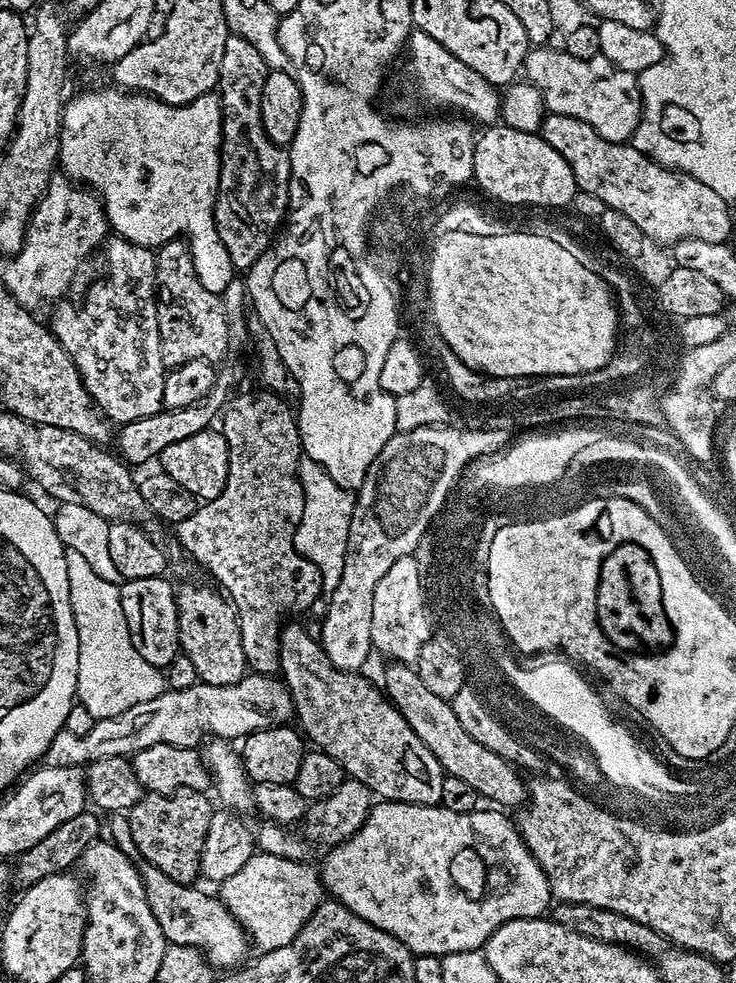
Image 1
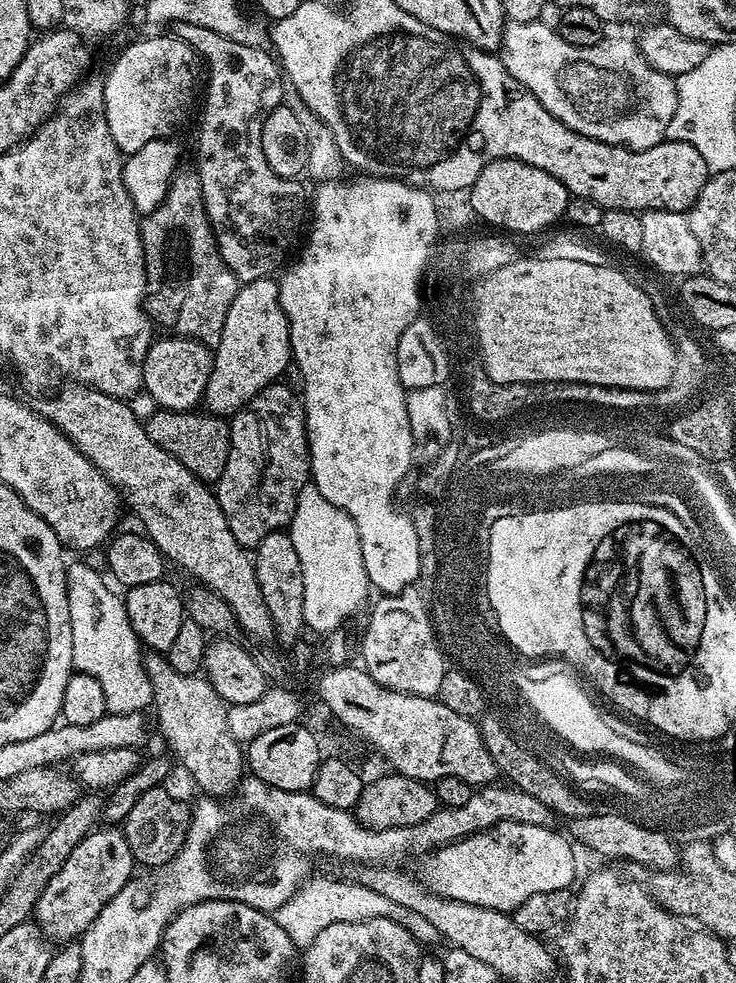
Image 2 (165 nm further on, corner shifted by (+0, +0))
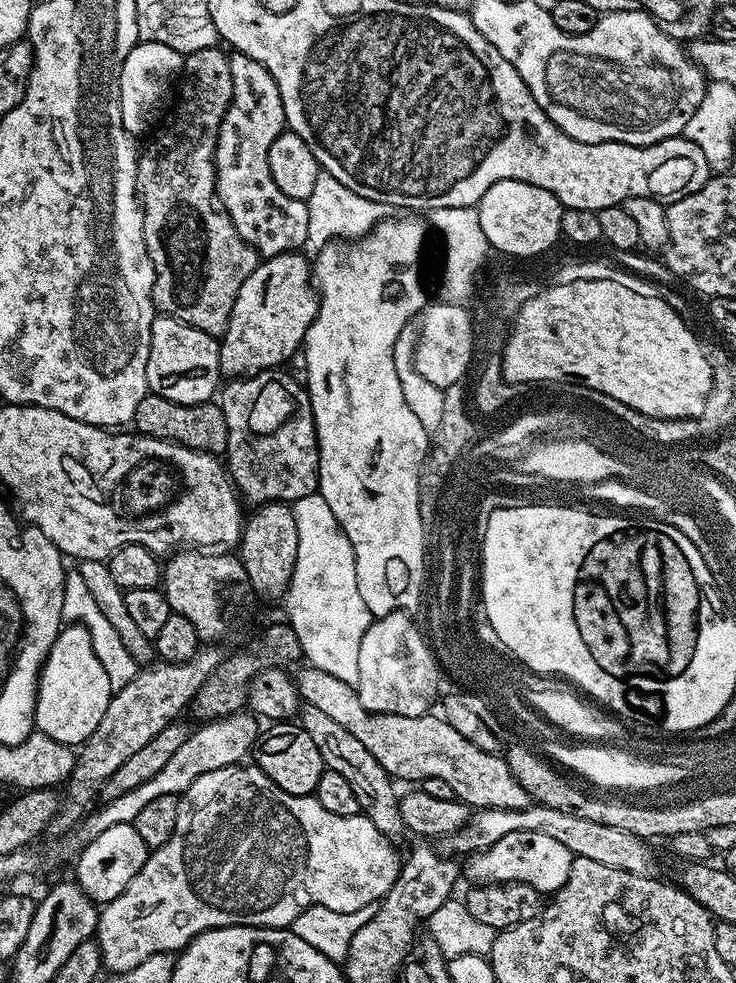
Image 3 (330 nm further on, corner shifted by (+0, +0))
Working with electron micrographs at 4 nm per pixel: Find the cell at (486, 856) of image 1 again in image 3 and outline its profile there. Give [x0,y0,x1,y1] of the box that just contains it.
[466,830,573,894]

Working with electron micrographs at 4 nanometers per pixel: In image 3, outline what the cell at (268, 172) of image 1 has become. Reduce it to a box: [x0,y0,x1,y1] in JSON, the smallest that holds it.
[216,51,309,257]

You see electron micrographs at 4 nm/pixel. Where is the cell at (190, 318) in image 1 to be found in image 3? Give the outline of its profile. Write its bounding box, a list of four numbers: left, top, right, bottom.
[136,46,262,338]

